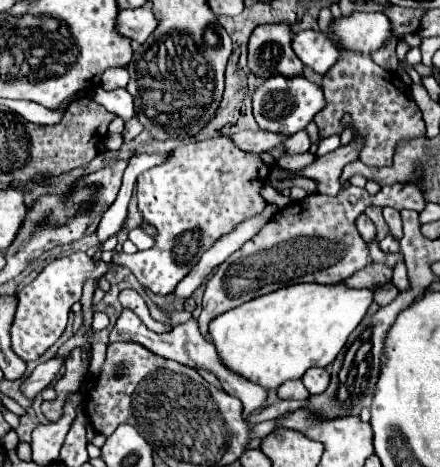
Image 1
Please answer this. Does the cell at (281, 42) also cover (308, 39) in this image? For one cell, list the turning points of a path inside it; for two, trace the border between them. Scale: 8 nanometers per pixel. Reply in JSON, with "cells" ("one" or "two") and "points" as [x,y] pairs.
{"cells":"two","points":[[293,34],[291,44],[291,46],[293,47],[293,52],[295,52],[297,58],[301,60],[304,66]]}

